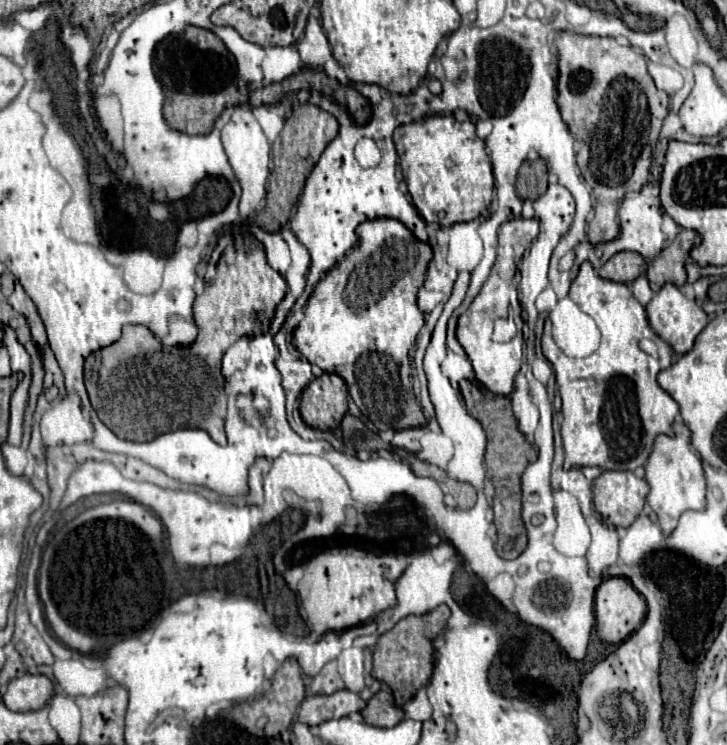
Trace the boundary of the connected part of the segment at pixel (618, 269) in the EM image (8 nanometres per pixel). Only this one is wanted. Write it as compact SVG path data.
M618 252L598 270L598 274L606 280L630 284L642 274L642 270L644 258L638 252Z

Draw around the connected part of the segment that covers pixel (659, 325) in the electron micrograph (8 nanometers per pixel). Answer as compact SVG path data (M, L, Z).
M664 284L654 298L646 304L646 314L648 314L648 322L652 326L652 330L666 340L676 354L684 354L692 348L696 336L704 330L704 326L708 324L708 316L706 312L692 300L688 300L674 284Z

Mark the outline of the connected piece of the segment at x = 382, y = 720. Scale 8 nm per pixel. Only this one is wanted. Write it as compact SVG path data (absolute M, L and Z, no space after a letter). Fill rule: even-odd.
M378 692L370 698L366 708L362 710L364 720L370 726L380 726L380 728L392 728L404 718L404 710L394 706L394 698L388 692Z

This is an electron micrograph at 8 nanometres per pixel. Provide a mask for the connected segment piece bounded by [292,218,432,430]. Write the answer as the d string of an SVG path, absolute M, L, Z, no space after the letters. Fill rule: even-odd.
M394 218L366 220L366 222L362 222L362 224L356 228L356 236L358 236L358 246L356 246L336 268L332 268L332 270L324 276L324 280L320 280L320 284L316 286L312 298L308 300L308 306L306 306L306 312L304 312L304 320L298 324L298 328L296 328L296 332L294 332L292 344L294 344L294 348L296 348L310 364L318 364L324 372L332 372L332 374L342 376L344 382L346 382L346 386L348 386L350 396L352 396L354 402L356 402L356 406L362 410L364 416L370 418L370 422L372 422L378 430L388 430L388 428L392 428L392 430L402 430L402 428L424 426L424 424L426 424L426 418L424 418L422 408L420 408L420 404L416 402L416 396L414 396L414 390L412 390L412 374L410 374L410 358L408 358L408 352L410 352L410 348L416 344L416 336L418 336L418 332L422 330L422 326L424 326L424 322L426 322L426 320L424 320L424 312L418 308L416 294L418 294L420 286L424 284L426 266L428 266L428 262L432 260L432 248L430 248L426 242L416 240L414 234L412 234L410 230L406 230L406 228L404 228L398 220L394 220ZM390 238L404 238L406 242L412 244L414 254L412 254L412 250L406 250L406 252L410 252L410 254L406 256L406 258L408 258L406 264L400 266L400 264L398 264L398 262L400 262L398 258L396 258L396 262L394 262L394 258L380 258L380 250L384 248L384 244L386 244Z

